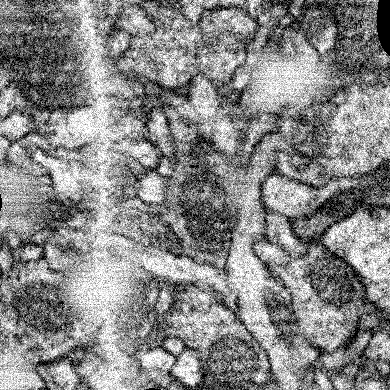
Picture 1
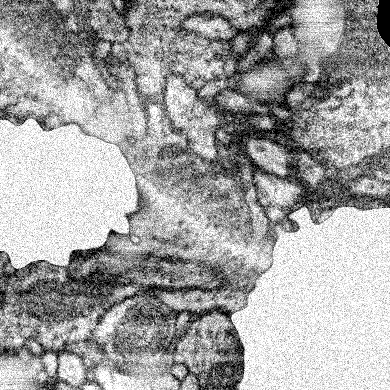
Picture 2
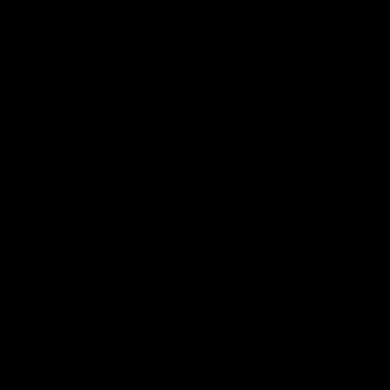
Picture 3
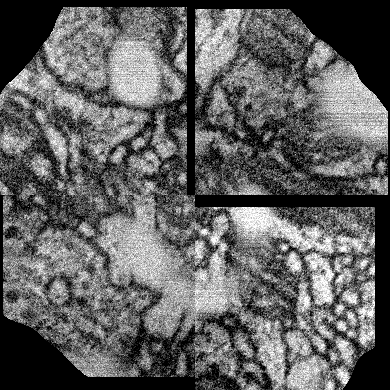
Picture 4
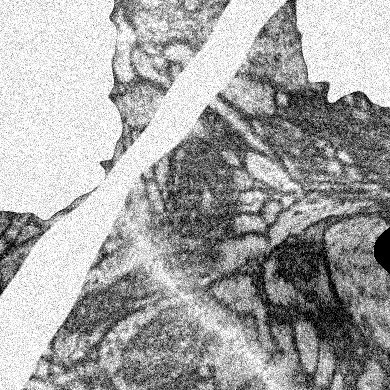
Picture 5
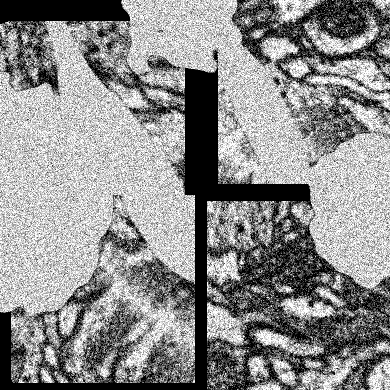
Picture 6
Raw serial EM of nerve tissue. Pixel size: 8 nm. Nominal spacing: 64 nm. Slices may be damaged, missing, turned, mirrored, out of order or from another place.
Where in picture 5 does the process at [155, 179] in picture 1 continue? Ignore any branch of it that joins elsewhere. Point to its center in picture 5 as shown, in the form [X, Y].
[155, 197]

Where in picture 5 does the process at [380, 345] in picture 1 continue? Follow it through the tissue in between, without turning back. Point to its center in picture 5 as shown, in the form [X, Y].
[373, 378]

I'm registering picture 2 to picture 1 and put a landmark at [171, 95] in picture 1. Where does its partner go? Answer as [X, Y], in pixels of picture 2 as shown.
[148, 102]

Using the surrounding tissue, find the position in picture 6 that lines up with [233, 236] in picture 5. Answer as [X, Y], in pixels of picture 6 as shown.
[263, 0]

